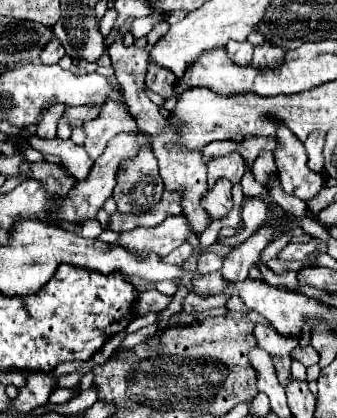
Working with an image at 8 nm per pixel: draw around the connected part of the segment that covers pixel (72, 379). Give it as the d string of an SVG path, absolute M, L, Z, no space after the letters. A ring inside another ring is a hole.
M75 371L75 373L69 373L69 375L61 375L61 377L57 379L57 385L59 385L59 387L67 387L67 389L75 389L75 387L79 385L81 377L83 377L81 371Z

